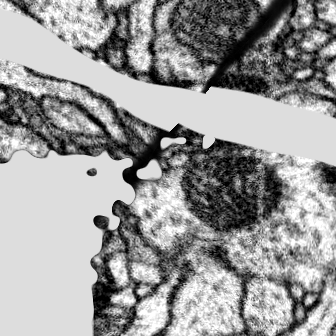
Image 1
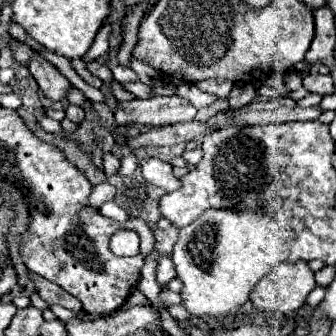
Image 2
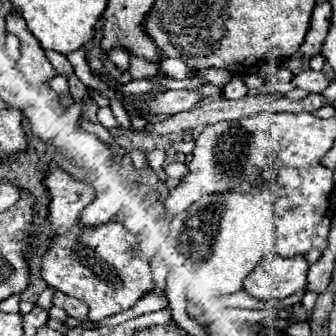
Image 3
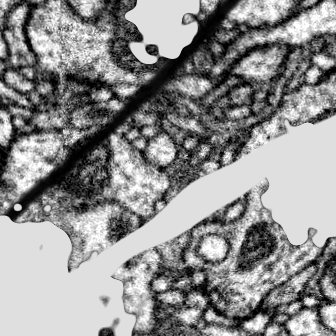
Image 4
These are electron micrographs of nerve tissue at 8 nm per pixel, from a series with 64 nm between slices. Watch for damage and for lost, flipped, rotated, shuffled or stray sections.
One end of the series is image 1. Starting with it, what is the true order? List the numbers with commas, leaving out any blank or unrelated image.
1, 4, 2, 3

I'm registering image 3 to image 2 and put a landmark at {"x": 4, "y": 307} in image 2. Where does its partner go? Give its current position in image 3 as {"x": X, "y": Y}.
{"x": 10, "y": 313}

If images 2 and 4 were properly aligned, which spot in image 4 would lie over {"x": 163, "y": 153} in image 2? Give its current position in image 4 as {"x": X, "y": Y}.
{"x": 153, "y": 126}

